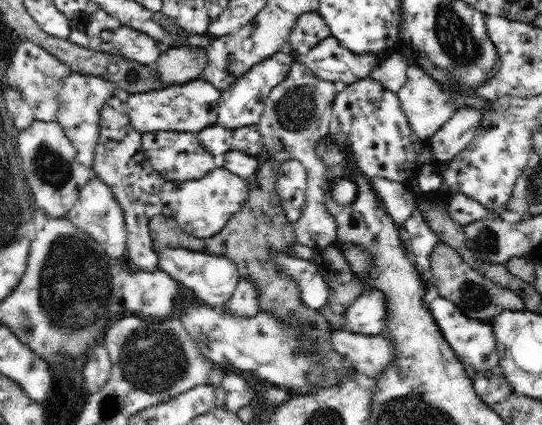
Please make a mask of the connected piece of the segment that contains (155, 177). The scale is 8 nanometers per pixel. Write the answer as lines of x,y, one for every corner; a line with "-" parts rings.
110,97
100,111
99,138
92,166
93,174
102,180
118,204
122,206
127,232
128,257
138,269
153,272
158,269
158,254
153,250
150,219
162,214
161,189
165,180
146,160
142,150
141,133
130,122
126,102

